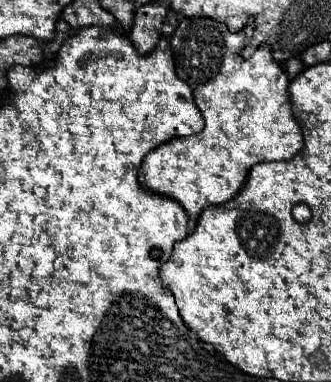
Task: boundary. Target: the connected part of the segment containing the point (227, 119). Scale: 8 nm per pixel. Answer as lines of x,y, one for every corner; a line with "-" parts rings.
184,17
170,37
170,47
176,55
176,73
192,87
194,101
202,111
206,125
196,135
176,137
152,149
142,161
138,179
142,187
176,199
180,205
184,205
188,217
192,219
196,219
208,205
230,201
242,189
252,165
262,161
290,159
302,149
302,129
292,111
288,93
290,77
286,69
278,61
274,61
270,45
260,45
250,59
242,57
244,47
248,47
250,43
252,29
254,21
250,21
238,33
230,33
224,23
212,21
210,17

